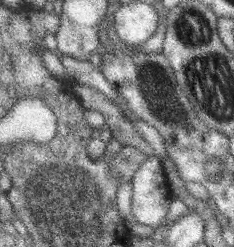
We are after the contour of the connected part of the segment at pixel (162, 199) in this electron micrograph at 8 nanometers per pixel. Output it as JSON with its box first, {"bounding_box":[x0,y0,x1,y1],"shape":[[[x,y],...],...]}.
{"bounding_box":[131,157,173,226],"shape":[[[149,157],[140,165],[131,184],[134,222],[160,226],[168,216],[173,197],[162,159]]]}

